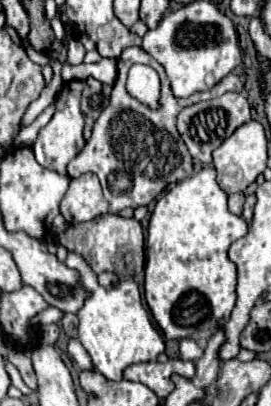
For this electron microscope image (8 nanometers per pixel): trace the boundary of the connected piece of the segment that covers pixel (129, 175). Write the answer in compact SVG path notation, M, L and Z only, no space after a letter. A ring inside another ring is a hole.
M128 47L116 59L116 63L118 63L118 77L112 85L110 103L96 119L92 137L86 143L86 147L68 163L70 177L80 177L82 173L88 173L88 171L98 175L102 189L104 189L104 197L110 203L110 209L108 209L110 213L118 213L124 207L136 209L136 207L148 205L166 189L170 179L182 181L182 179L190 177L194 173L192 157L190 157L184 141L180 139L180 133L176 131L176 115L186 105L208 101L208 99L220 97L228 91L244 89L240 77L230 73L218 85L214 85L210 91L194 93L188 99L176 99L170 91L170 83L168 83L168 77L164 73L162 65L156 59L152 59L144 49ZM134 63L146 63L146 65L154 67L160 75L160 107L156 111L148 109L144 103L140 103L126 91L126 73Z

